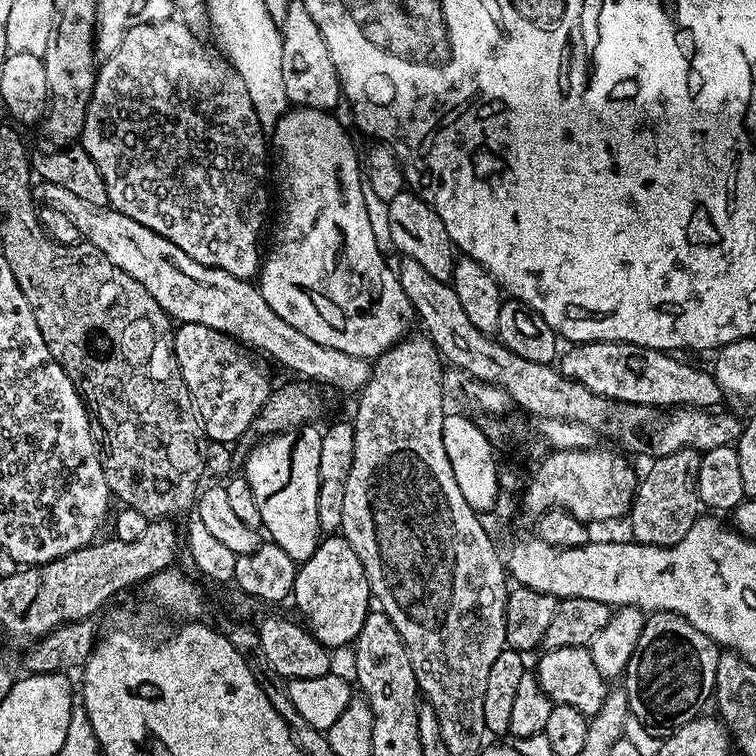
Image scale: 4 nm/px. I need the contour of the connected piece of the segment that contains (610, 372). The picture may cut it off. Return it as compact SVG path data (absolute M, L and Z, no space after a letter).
M621 340L573 343L565 352L563 349L559 353L558 367L566 378L586 386L586 390L622 404L645 404L659 410L666 410L666 407L670 410L675 406L712 410L726 396L711 371L699 372L694 365L675 360L667 351Z

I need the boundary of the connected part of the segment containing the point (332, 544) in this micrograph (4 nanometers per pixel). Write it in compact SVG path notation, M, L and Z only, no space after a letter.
M325 535L314 554L310 554L310 558L297 567L291 599L296 600L297 610L305 616L303 619L308 631L327 649L344 648L347 644L349 647L358 638L362 622L368 617L370 605L373 603L372 591L366 578L366 570L362 570L362 562L358 562L358 554L354 554L354 546L350 546L350 542L346 542L343 535Z

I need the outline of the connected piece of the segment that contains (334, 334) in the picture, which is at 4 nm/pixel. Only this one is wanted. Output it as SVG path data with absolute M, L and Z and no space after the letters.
M293 107L275 125L274 172L275 175L276 172L280 175L280 181L276 184L277 190L280 191L280 217L276 220L276 237L273 238L268 252L266 248L266 255L260 265L258 287L262 298L266 298L266 302L270 302L270 310L274 310L274 314L278 314L278 318L286 318L286 322L290 322L290 326L294 326L294 330L302 330L302 334L314 338L314 342L322 342L322 346L330 346L334 350L342 350L346 354L375 358L404 339L409 331L408 323L413 323L414 313L412 303L406 298L393 265L388 265L386 256L378 250L373 229L370 227L369 215L366 214L366 204L363 202L363 188L366 184L362 179L362 160L359 155L356 157L356 148L352 145L351 138L344 133L343 126L335 120L334 116L327 111L318 109Z

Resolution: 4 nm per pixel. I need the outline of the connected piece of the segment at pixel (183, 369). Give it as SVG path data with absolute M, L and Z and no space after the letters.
M180 324L172 338L180 378L186 382L186 390L190 390L205 436L229 446L251 429L270 391L267 374L240 351L241 345L233 337L201 324Z

